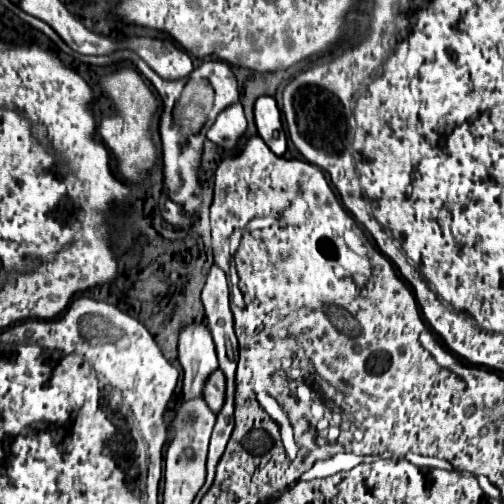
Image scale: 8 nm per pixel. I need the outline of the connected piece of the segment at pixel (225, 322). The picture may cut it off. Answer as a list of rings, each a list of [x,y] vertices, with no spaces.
[[[212,266],[208,280],[202,290],[202,304],[204,304],[205,318],[208,320],[208,328],[210,334],[214,338],[216,344],[216,354],[218,354],[218,362],[220,362],[220,370],[226,376],[226,404],[220,412],[220,416],[224,416],[228,422],[232,422],[232,410],[234,410],[234,372],[236,372],[236,362],[238,362],[238,340],[234,334],[234,320],[232,320],[232,312],[230,312],[230,304],[228,304],[228,282],[226,282],[226,274],[218,268]]]

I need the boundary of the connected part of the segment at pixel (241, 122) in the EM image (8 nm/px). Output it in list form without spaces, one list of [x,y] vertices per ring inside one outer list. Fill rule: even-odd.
[[[236,102],[218,114],[216,122],[206,132],[206,136],[210,142],[222,146],[224,150],[234,150],[240,138],[244,136],[244,132],[246,132],[244,110],[242,110],[242,104]]]

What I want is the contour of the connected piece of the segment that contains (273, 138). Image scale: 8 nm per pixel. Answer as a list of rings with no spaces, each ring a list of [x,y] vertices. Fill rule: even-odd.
[[[262,96],[256,100],[254,106],[256,116],[256,128],[260,138],[266,142],[266,146],[276,154],[282,156],[286,152],[286,132],[282,126],[282,114],[276,106],[276,100],[272,96]]]

